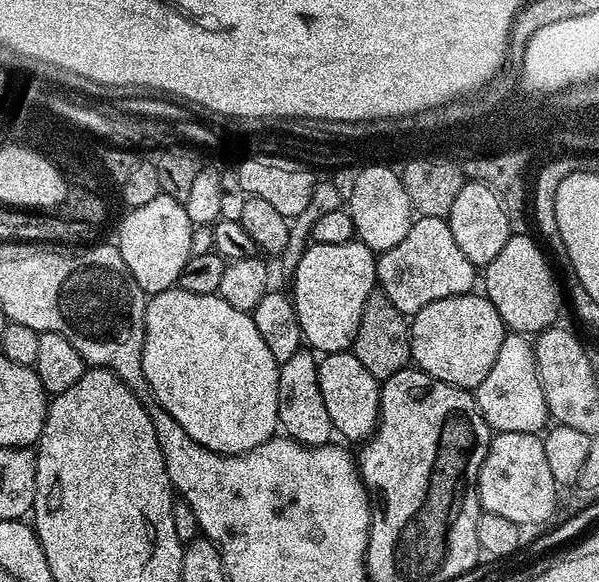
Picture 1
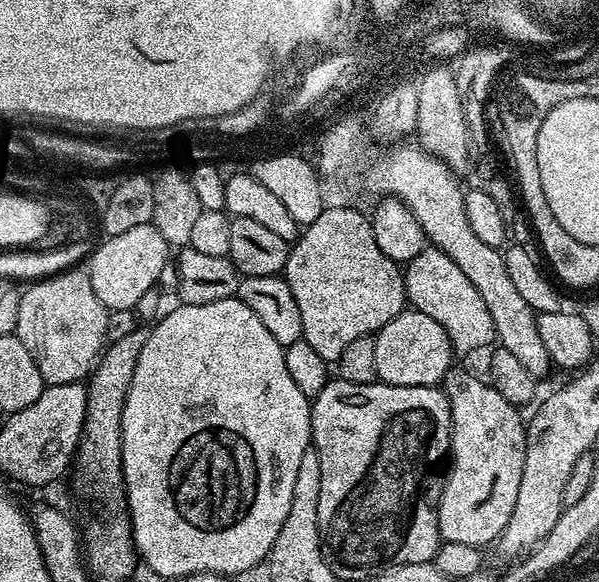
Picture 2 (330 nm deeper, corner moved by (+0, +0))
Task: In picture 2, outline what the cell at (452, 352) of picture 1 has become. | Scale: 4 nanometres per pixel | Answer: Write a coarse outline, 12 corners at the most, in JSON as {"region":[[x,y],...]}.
{"region":[[399,312],[375,333],[377,381],[436,386],[452,340],[427,314]]}

